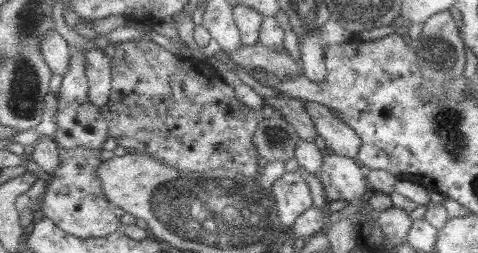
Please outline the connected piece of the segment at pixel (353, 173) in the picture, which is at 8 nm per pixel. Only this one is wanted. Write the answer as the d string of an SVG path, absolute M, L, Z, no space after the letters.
M329 151L324 153L316 178L327 202L345 200L349 204L358 203L366 199L370 191L354 158Z

